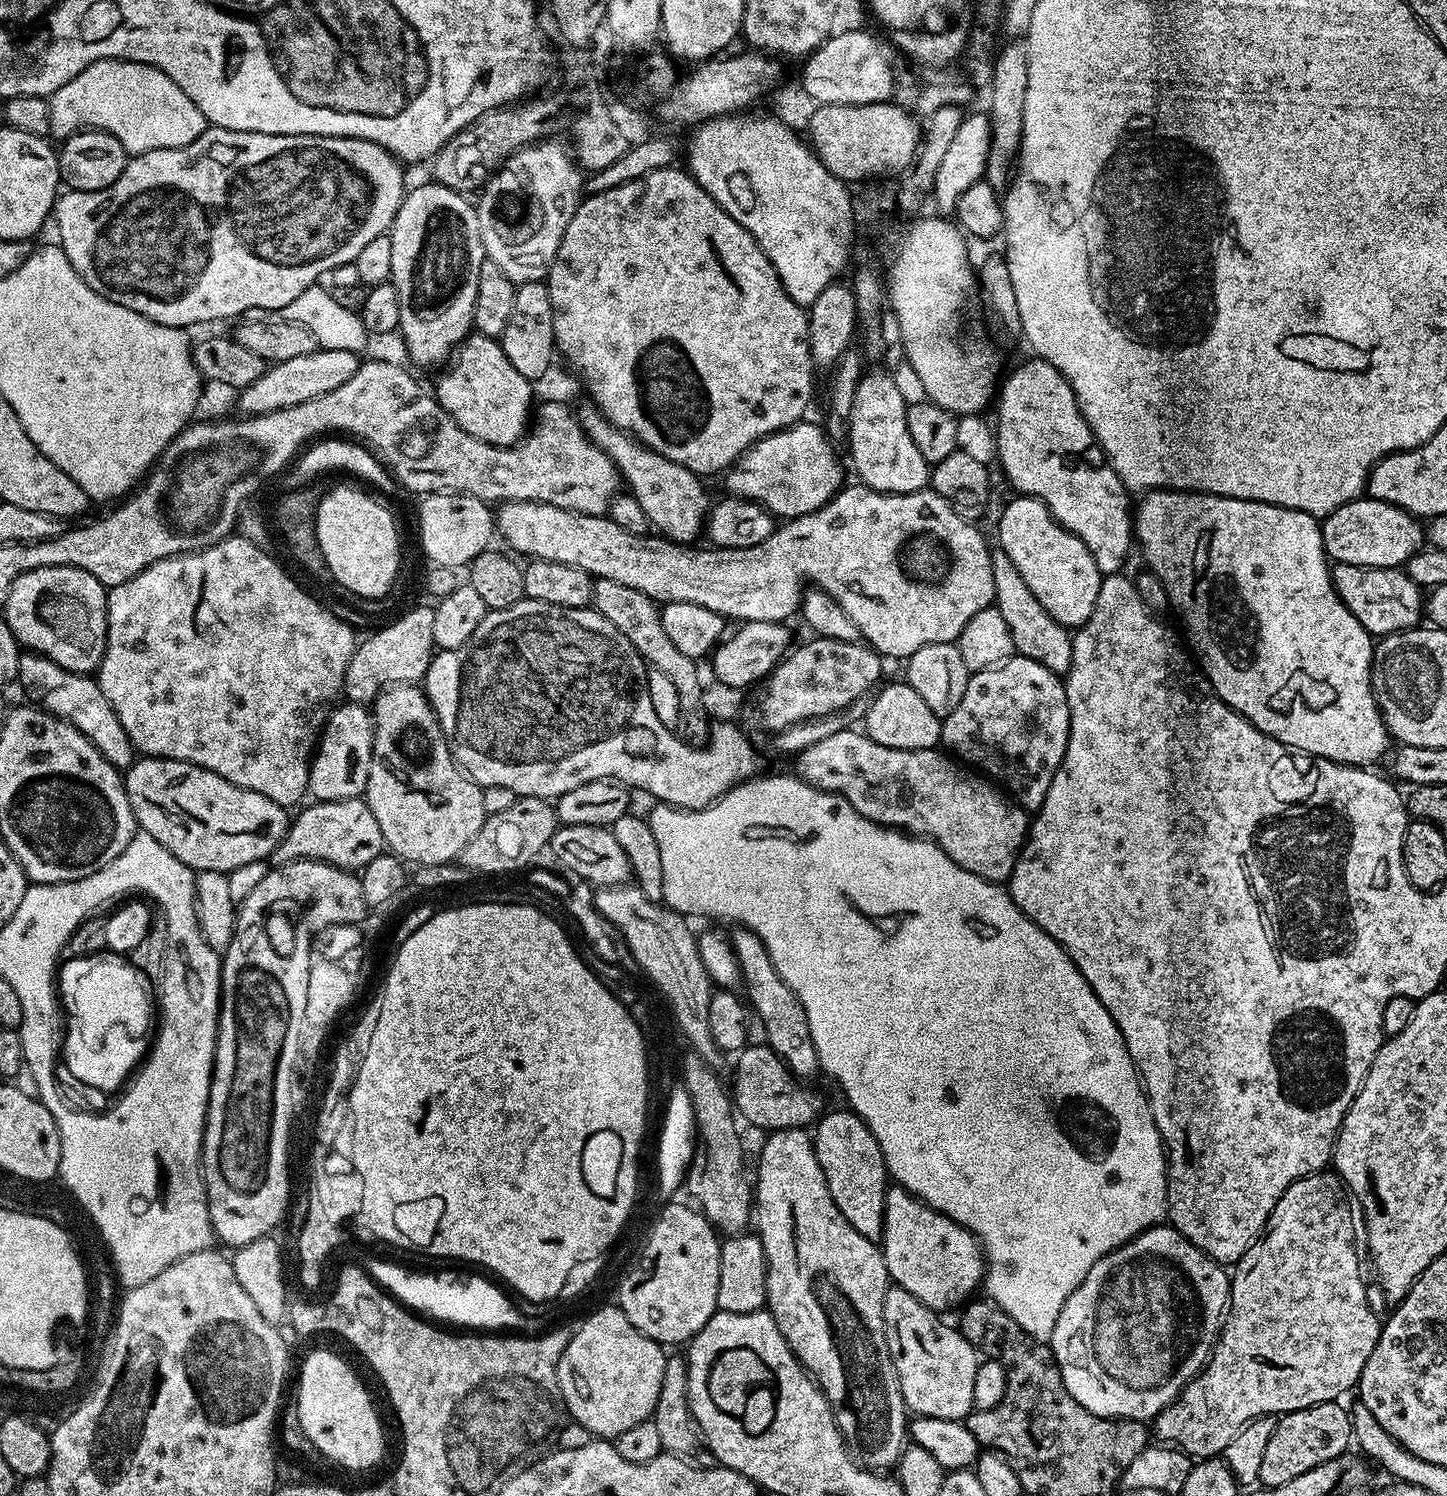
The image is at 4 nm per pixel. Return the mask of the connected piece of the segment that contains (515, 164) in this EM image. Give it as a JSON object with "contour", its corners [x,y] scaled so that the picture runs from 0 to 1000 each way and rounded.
{"contour":[[[379,92],[366,96],[364,99],[359,99],[337,118],[337,123],[331,129],[332,136],[330,134],[328,137],[335,172],[341,174],[357,191],[378,185],[386,170],[388,156],[391,156],[391,151],[394,146],[397,146],[405,126],[404,116],[397,106],[393,97],[392,99],[387,94],[389,93]]]}

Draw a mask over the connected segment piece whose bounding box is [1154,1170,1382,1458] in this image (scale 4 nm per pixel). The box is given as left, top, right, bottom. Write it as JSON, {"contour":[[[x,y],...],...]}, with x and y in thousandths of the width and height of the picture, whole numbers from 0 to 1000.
{"contour":[[[913,782],[912,783],[907,784],[906,786],[901,786],[899,789],[895,789],[890,795],[886,798],[886,801],[883,801],[883,803],[880,806],[880,809],[876,812],[876,816],[874,818],[874,823],[868,827],[868,829],[861,836],[861,838],[858,838],[858,841],[853,843],[853,847],[850,850],[850,858],[849,859],[849,874],[847,875],[847,879],[845,882],[845,887],[841,892],[840,898],[838,900],[838,905],[835,908],[835,911],[833,912],[832,914],[828,919],[822,924],[818,928],[815,930],[815,933],[813,934],[810,938],[806,939],[802,944],[799,946],[798,950],[798,957],[799,957],[802,963],[806,964],[808,966],[812,967],[817,971],[820,971],[822,973],[824,975],[840,975],[845,971],[846,968],[850,964],[850,961],[853,961],[856,959],[856,956],[858,956],[863,952],[865,949],[869,949],[870,947],[880,947],[884,947],[888,944],[894,944],[894,943],[900,943],[900,941],[905,941],[909,939],[913,939],[914,937],[919,937],[920,936],[925,936],[926,932],[928,930],[932,930],[938,927],[940,924],[940,919],[941,918],[941,913],[944,913],[944,908],[947,908],[947,902],[950,902],[950,900],[952,897],[954,894],[954,888],[955,887],[954,880],[951,880],[951,877],[948,875],[948,872],[945,870],[945,861],[943,859],[943,856],[940,854],[940,840],[937,838],[937,824],[938,826],[938,821],[934,819],[934,810],[932,808],[932,805],[929,803],[930,800],[930,795],[925,786],[923,785],[923,783],[921,782]]]}

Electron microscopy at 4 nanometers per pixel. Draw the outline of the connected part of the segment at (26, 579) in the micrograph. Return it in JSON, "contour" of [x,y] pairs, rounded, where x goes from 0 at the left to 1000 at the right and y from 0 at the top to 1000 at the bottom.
{"contour":[[[35,378],[21,381],[15,384],[7,392],[7,397],[1,405],[1,414],[6,416],[15,434],[26,436],[35,443],[49,449],[64,451],[68,447],[73,434],[75,420],[75,397],[70,389],[65,384],[59,384],[56,380]]]}

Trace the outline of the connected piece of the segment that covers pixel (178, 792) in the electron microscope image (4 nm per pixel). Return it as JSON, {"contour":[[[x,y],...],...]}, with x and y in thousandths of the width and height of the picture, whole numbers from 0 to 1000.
{"contour":[[[109,505],[97,507],[85,517],[84,521],[96,555],[112,563],[117,571],[120,571],[136,584],[151,582],[160,584],[162,580],[169,580],[176,575],[185,576],[199,557],[200,545],[196,543],[198,543],[197,538],[176,528],[170,528],[162,523],[156,523],[156,520],[131,509],[112,508]]]}

